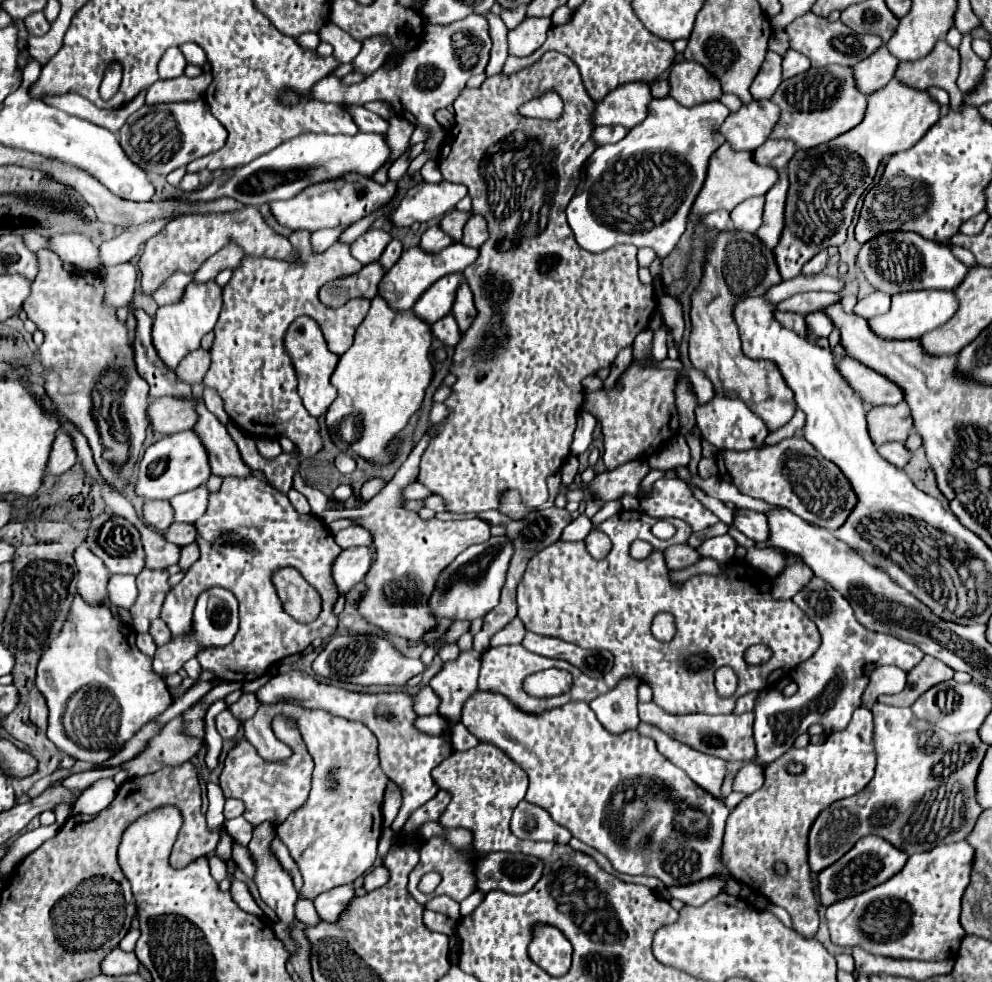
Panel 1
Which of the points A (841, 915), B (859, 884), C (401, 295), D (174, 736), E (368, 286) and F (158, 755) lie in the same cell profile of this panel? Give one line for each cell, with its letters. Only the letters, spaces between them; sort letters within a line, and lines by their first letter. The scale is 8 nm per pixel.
A
B
C
D F
E

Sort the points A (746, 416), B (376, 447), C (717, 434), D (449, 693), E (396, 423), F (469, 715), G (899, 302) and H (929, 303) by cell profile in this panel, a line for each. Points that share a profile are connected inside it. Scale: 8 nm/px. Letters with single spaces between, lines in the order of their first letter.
A C
B E
D
F
G H

